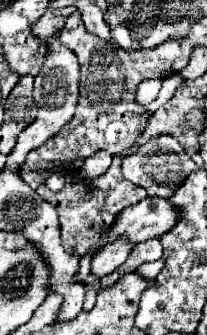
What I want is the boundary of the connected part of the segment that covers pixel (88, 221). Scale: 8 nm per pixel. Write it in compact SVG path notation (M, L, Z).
M113 156L111 168L95 180L69 182L59 192L51 192L43 184L37 190L37 194L57 208L63 248L65 248L65 252L69 252L77 258L81 258L85 254L85 248L89 248L89 240L93 240L93 236L97 236L97 232L101 232L101 228L109 228L109 222L113 222L113 216L117 216L117 212L121 212L121 208L127 208L127 206L137 204L143 198L147 198L147 192L143 188L139 188L133 182L123 178L121 160L115 160L115 156Z

